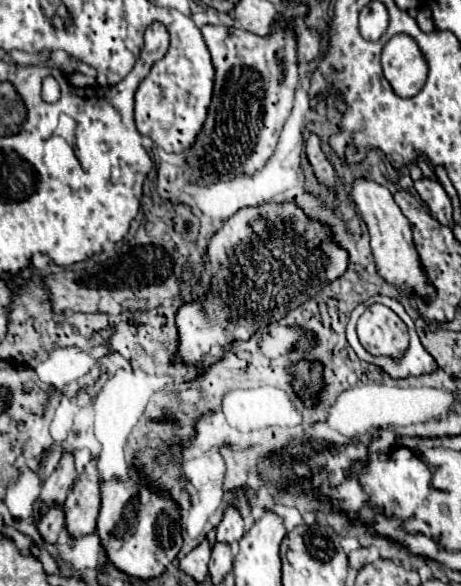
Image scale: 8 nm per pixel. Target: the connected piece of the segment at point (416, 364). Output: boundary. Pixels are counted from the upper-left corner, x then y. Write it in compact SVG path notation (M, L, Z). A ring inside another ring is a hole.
M374 295L370 299L366 299L364 303L360 303L352 315L350 315L350 321L348 321L348 327L346 327L346 339L350 343L350 347L356 351L356 355L368 363L374 363L378 367L382 367L386 373L390 373L392 377L408 377L408 375L422 375L422 373L430 373L436 369L436 363L434 359L428 355L428 351L422 347L418 335L416 335L416 329L414 329L414 321L408 317L408 313L404 311L404 307L396 301L396 299L390 299L390 297L384 297L384 295ZM372 303L382 303L382 305L388 305L392 311L396 311L396 315L408 325L408 333L410 333L410 347L404 351L404 355L400 359L392 359L392 357L374 357L370 355L366 349L362 349L360 341L358 341L358 335L356 335L356 321L358 317L366 311L368 305Z

